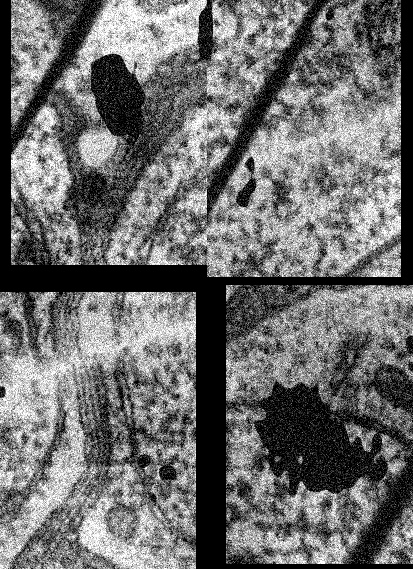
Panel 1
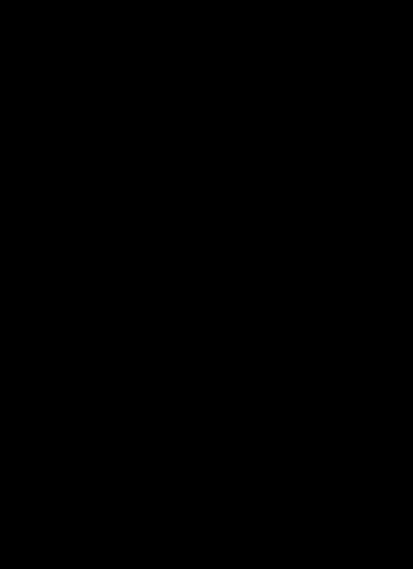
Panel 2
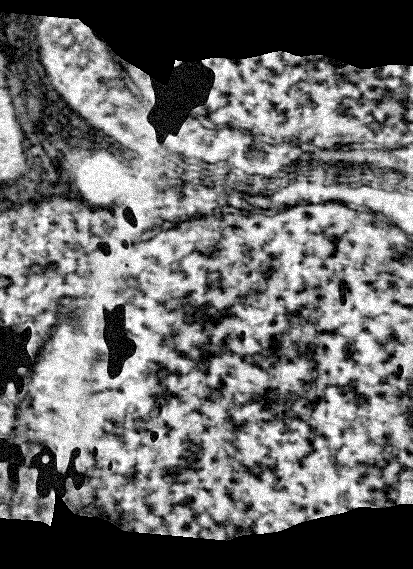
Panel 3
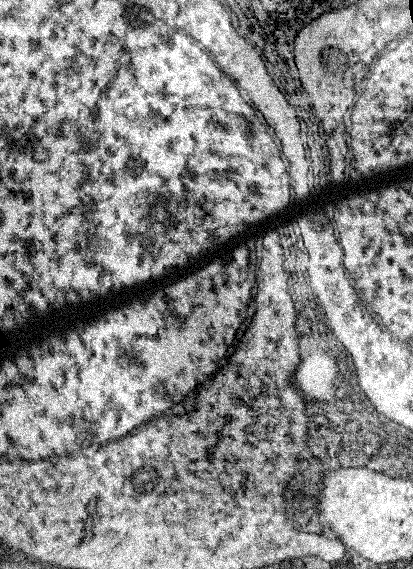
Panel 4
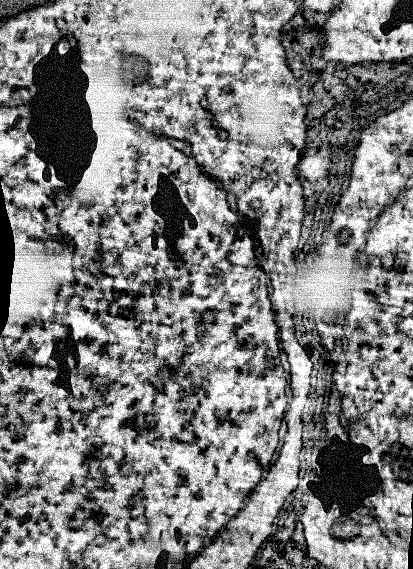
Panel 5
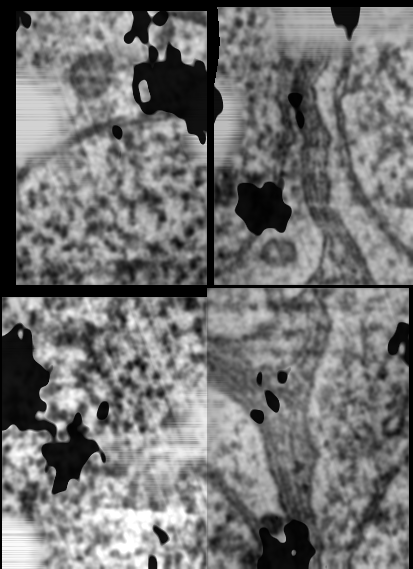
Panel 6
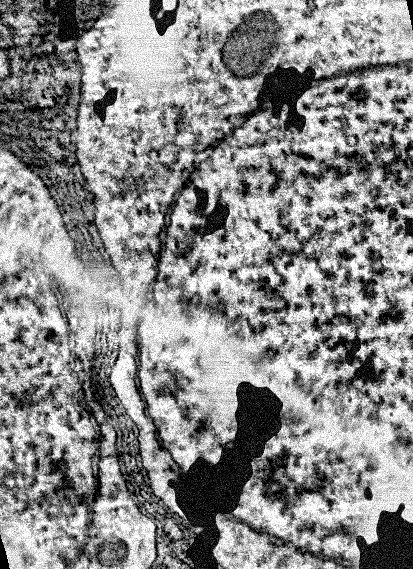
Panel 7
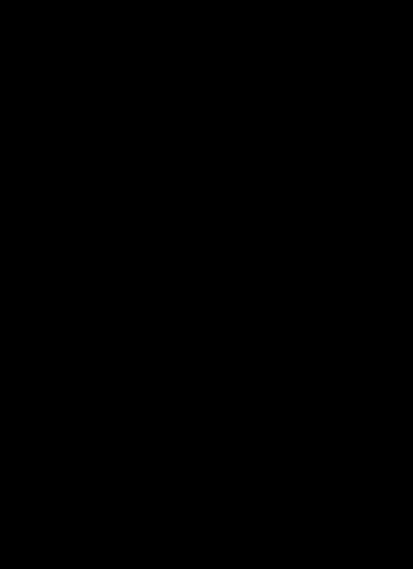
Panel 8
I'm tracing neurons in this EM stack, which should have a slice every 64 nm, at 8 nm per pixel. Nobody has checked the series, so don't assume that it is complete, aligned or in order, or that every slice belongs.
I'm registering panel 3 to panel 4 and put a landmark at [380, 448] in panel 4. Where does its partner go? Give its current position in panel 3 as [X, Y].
[30, 114]

